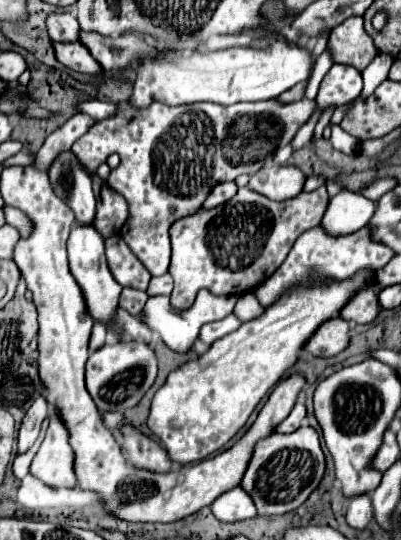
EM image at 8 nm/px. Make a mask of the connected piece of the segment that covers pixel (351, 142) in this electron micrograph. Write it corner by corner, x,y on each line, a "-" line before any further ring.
340,125
331,126
330,141
335,150
346,155
355,155
359,148
359,140
343,131

